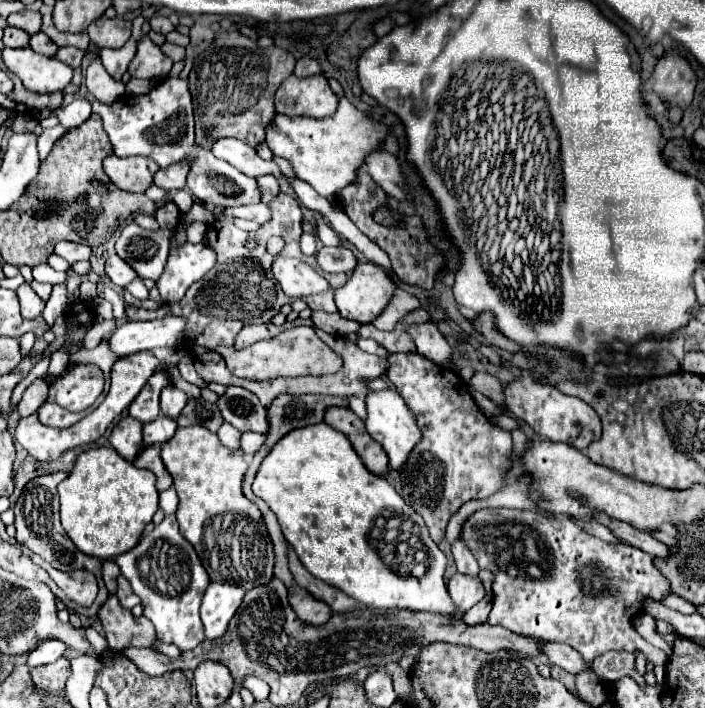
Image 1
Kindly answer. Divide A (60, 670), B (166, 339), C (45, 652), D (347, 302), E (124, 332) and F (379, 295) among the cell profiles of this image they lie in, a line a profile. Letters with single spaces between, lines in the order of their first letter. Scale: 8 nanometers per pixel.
A
B E
C
D F

